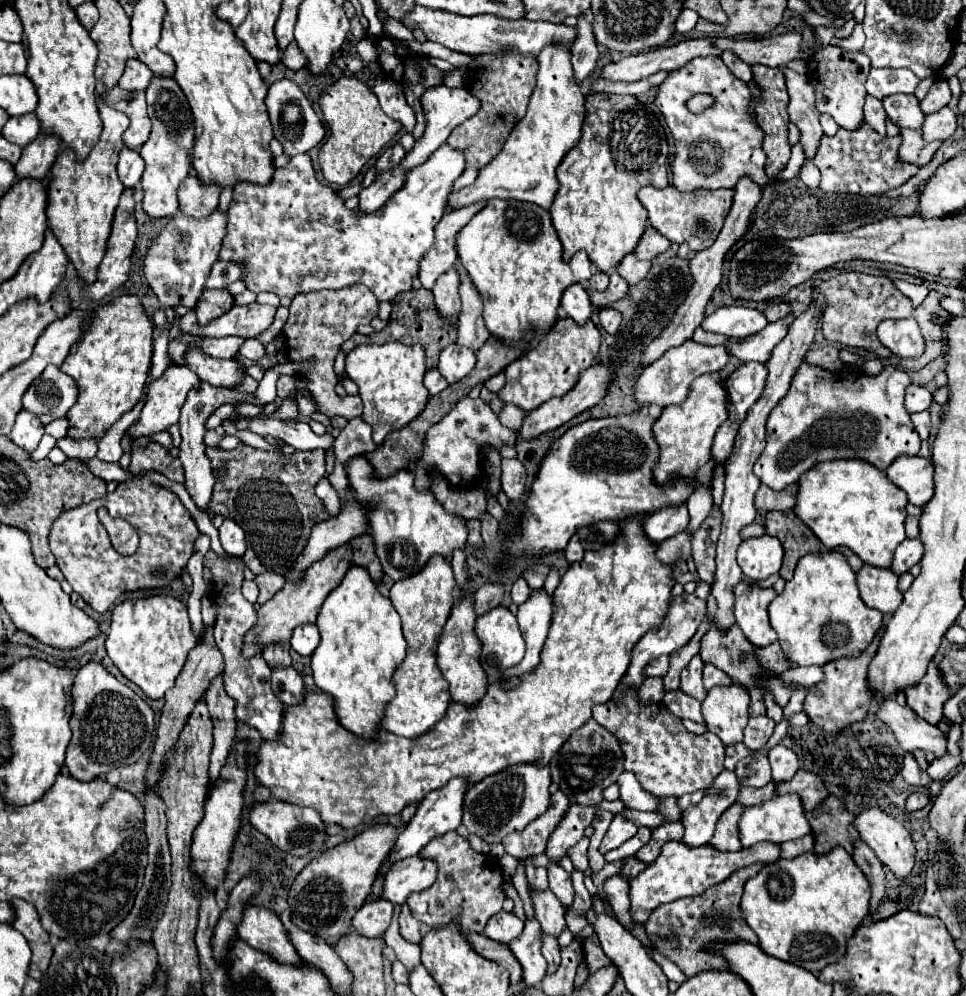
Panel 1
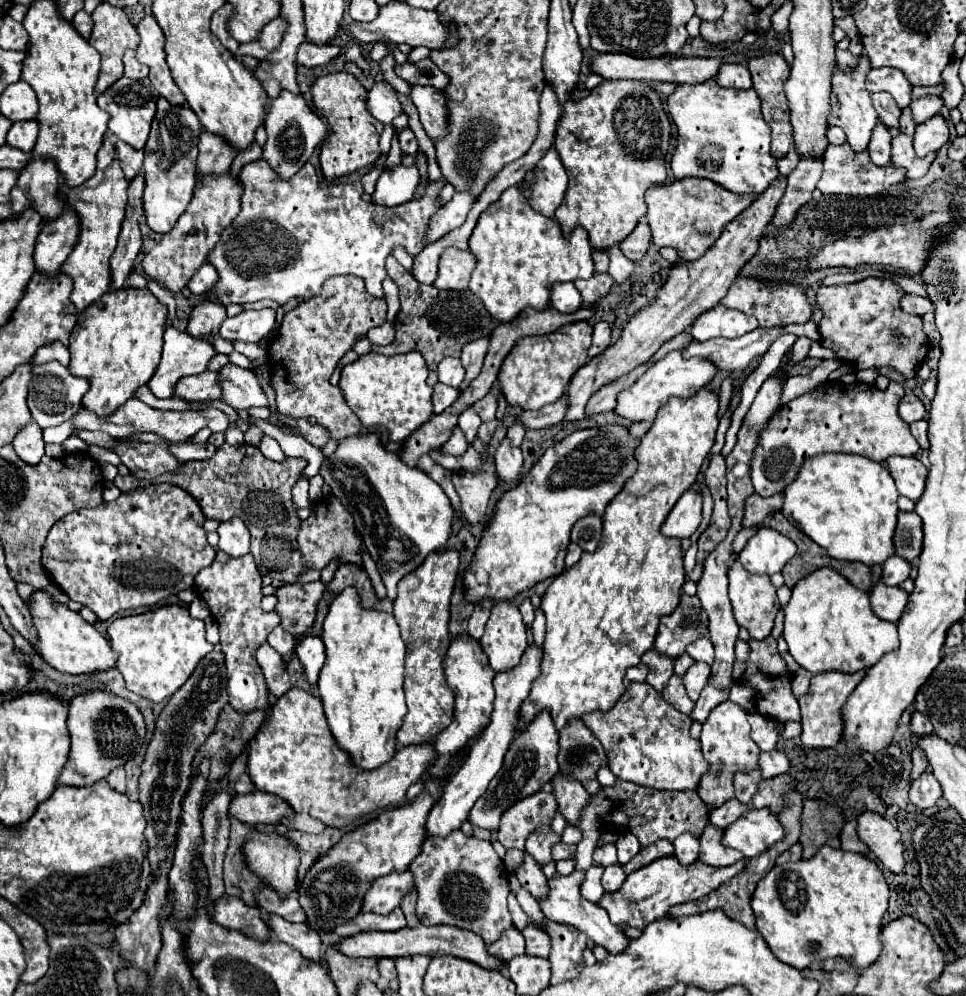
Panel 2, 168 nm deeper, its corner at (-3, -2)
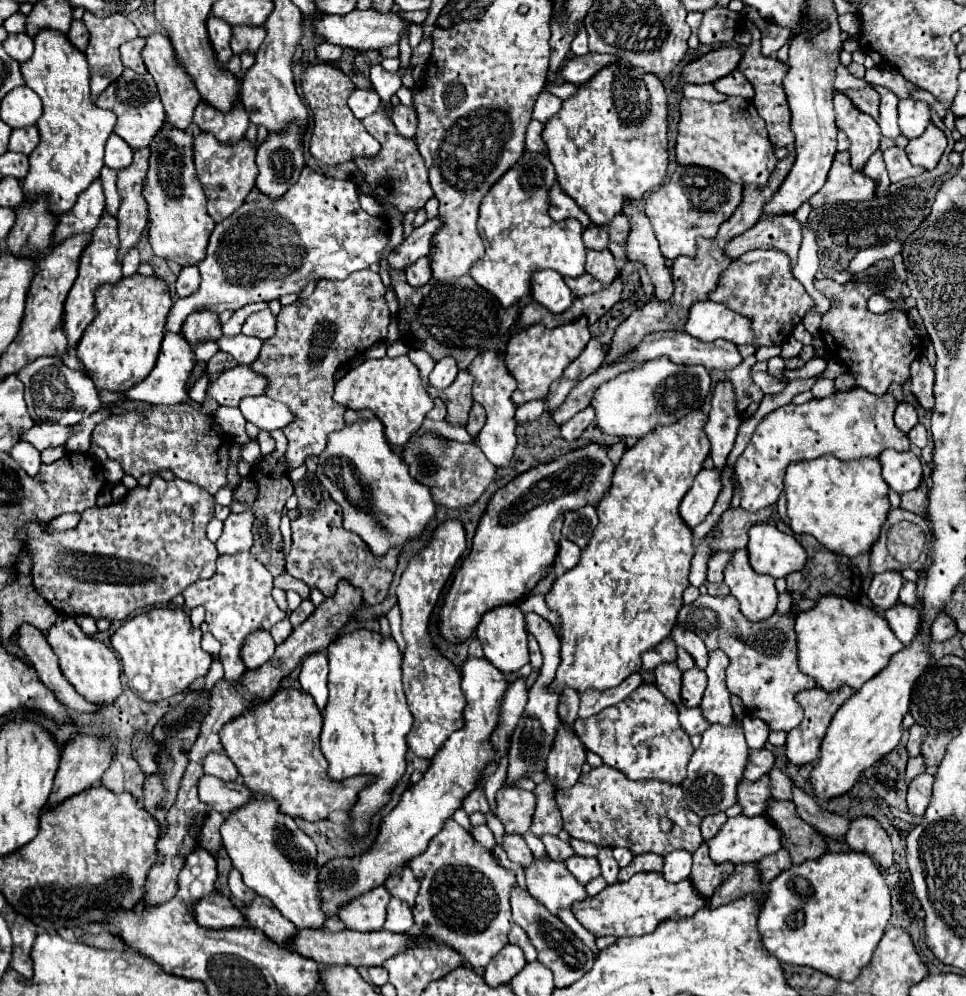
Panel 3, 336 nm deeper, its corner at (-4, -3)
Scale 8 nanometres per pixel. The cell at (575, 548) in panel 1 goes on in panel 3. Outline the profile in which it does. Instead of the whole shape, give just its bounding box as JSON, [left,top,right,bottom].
[558,539,580,571]

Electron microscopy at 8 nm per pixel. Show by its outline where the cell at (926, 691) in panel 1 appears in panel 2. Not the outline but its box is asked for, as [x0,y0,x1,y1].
[911,710,933,736]

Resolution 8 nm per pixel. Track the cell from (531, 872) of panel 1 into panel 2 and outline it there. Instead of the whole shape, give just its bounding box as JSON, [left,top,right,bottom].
[525,828,561,866]

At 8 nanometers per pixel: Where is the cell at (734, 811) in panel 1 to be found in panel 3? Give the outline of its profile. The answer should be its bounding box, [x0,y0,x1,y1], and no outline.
[692,843,734,903]

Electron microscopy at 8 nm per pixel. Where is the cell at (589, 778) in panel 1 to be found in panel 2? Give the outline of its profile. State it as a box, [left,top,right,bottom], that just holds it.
[559,720,607,782]

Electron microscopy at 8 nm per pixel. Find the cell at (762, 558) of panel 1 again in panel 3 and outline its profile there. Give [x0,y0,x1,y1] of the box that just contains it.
[748,523,806,579]

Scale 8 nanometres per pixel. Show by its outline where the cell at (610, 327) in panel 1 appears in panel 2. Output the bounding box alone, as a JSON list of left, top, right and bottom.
[589,322,611,358]

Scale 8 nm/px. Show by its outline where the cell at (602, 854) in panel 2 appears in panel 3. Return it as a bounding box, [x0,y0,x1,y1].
[564,855,600,885]

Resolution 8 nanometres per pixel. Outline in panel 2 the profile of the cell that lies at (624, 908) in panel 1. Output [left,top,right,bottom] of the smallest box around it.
[601,864,625,892]

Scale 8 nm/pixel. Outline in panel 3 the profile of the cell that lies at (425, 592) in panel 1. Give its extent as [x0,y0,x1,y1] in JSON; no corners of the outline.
[396,519,466,759]

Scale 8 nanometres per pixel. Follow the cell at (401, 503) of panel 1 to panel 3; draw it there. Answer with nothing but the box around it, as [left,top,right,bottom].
[316,419,434,557]

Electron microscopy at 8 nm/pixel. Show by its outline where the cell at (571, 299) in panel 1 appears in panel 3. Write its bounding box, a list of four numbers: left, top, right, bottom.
[530,271,572,313]

